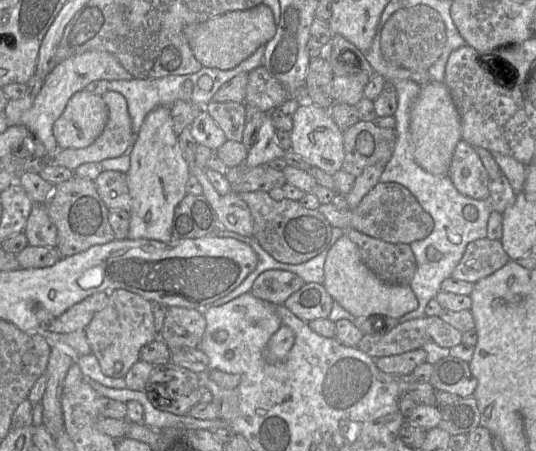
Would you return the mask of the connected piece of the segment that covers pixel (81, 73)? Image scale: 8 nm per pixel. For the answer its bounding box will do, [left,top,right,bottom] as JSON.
[20,51,133,161]

